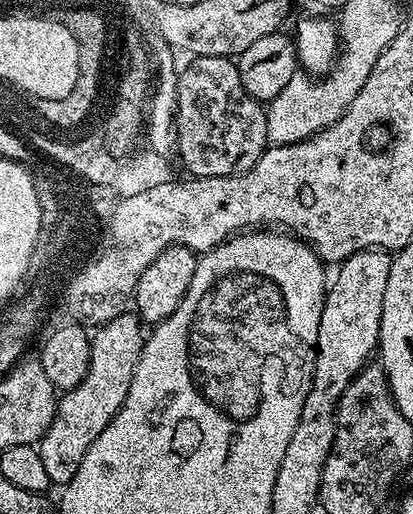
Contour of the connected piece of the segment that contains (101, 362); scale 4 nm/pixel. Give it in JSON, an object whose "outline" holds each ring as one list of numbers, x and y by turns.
{"outline":[[117,313,92,332,87,373,75,389,64,392,58,398,55,417,45,436,39,440,39,450,50,484,64,485,75,477,75,469,79,469,79,461,83,461,87,449,91,449,95,437,99,437,99,433,111,425,115,413,119,413,127,397,127,389,131,389,131,377,146,341,143,331,141,335,141,327,142,320,136,314]]}

